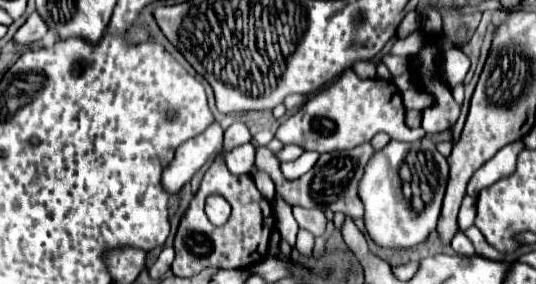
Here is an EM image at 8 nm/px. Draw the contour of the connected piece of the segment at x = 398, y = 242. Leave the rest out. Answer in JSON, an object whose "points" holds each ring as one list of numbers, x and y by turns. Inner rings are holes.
{"points":[[421,138,417,142,391,140,383,150,375,152,373,158,367,162,365,174,359,182,359,198,365,206,363,222,369,238,381,248,415,248,417,244,425,242,427,236,435,230,447,178,449,178,447,158,437,152,435,144,429,138]]}

